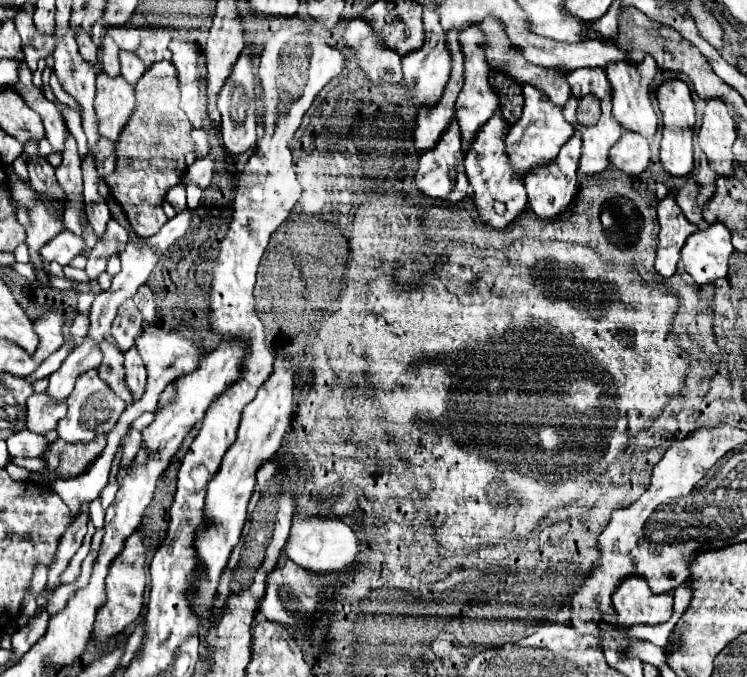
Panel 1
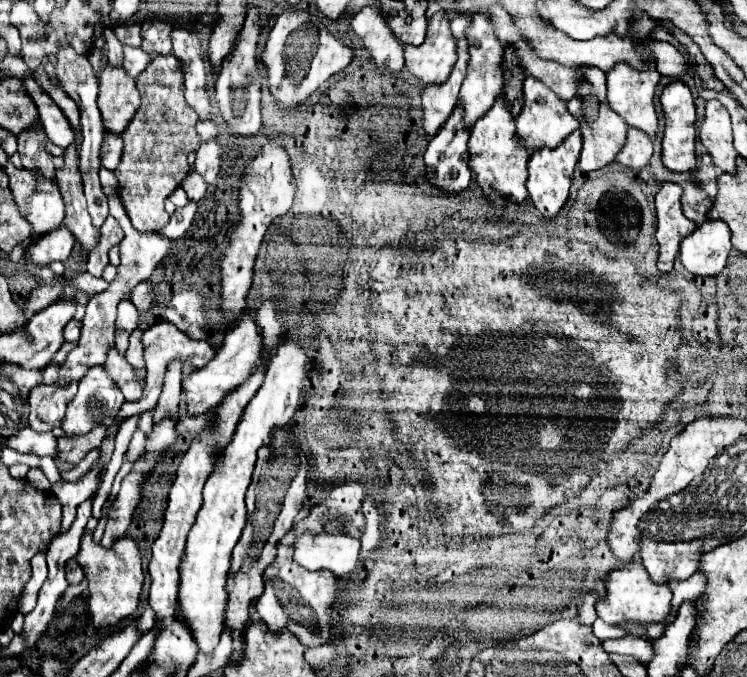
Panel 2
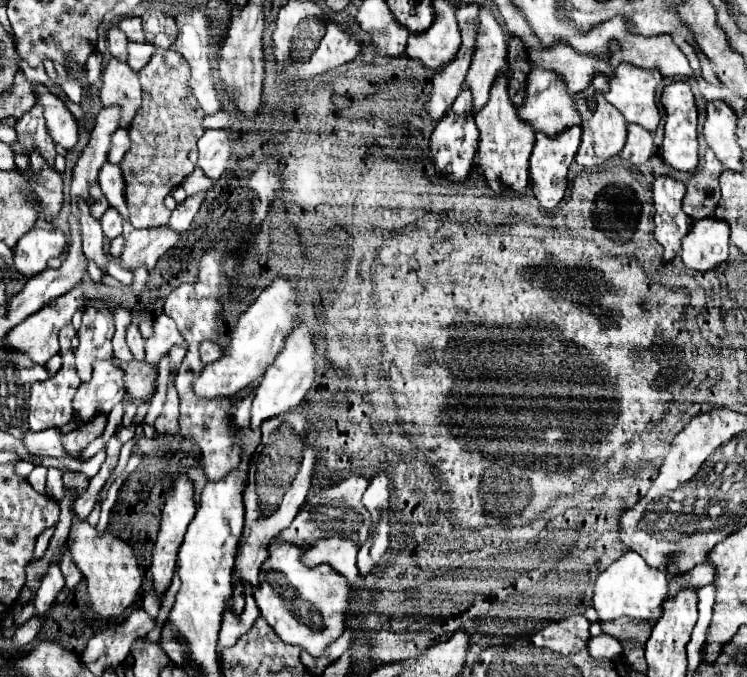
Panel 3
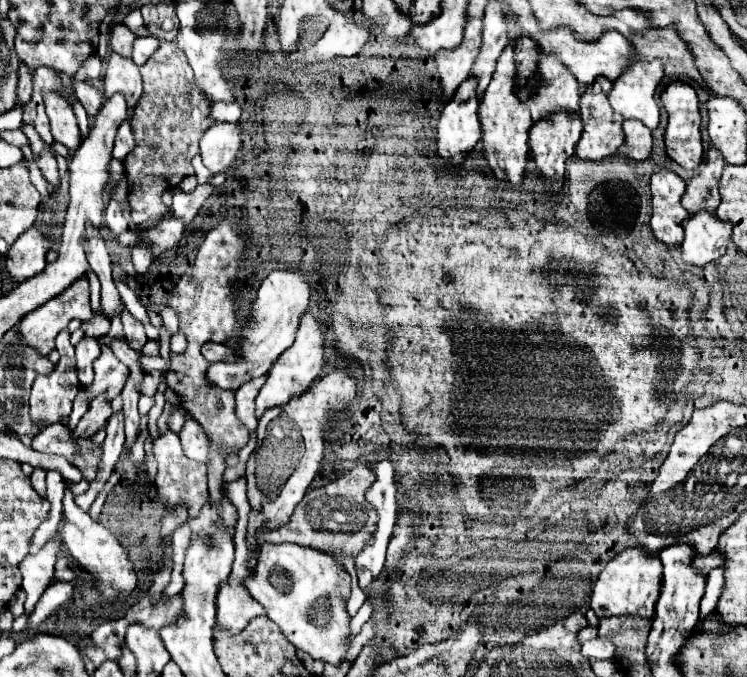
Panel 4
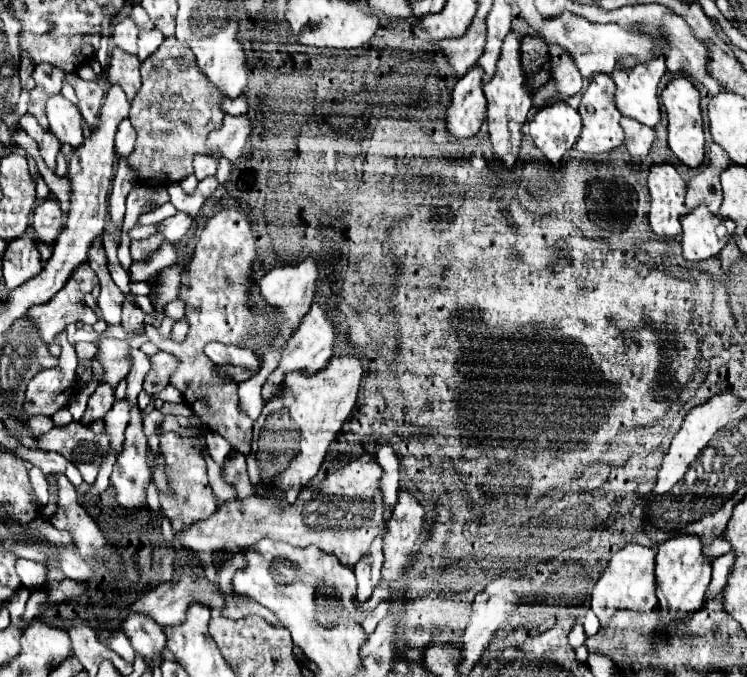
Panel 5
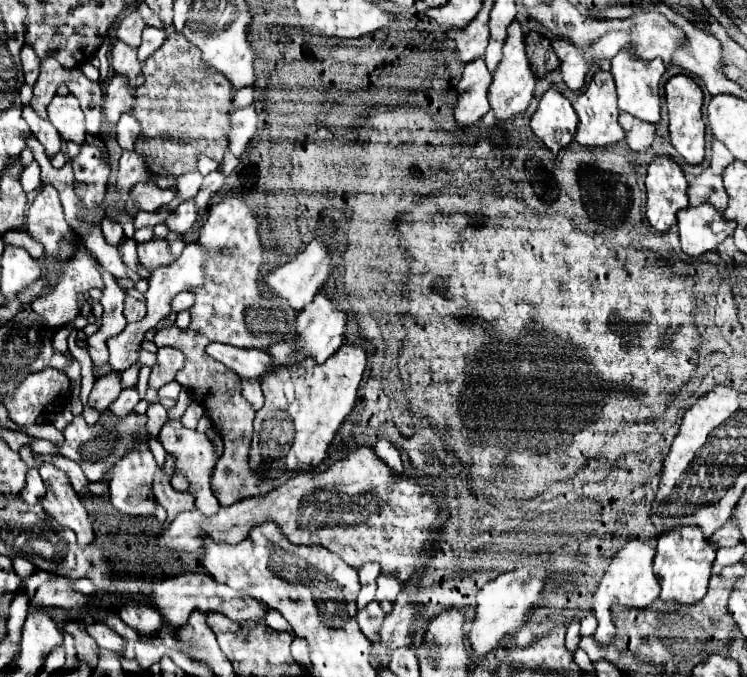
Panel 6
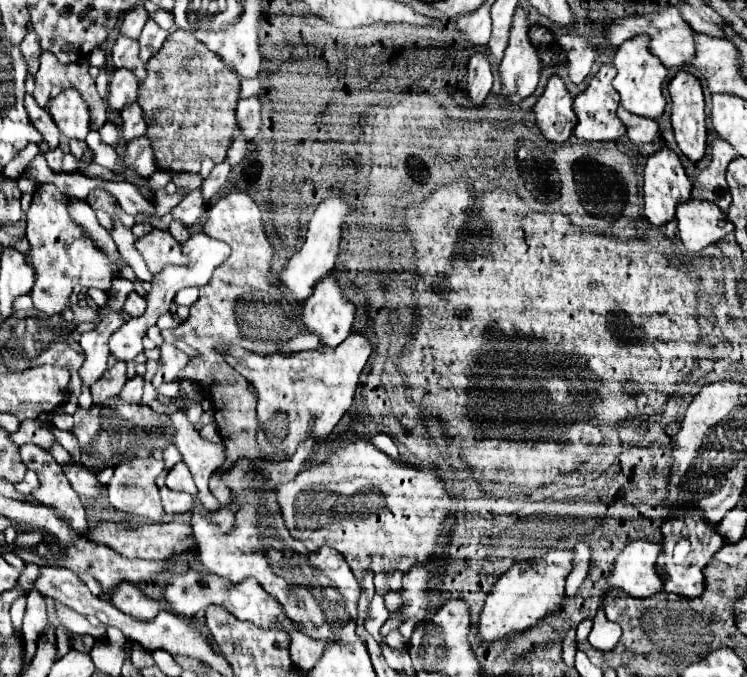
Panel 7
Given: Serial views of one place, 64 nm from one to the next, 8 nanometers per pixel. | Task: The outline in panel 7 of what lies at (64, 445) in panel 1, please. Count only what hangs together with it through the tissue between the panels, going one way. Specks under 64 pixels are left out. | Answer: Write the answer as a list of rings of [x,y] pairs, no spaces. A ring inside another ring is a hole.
[[[118,360],[114,366],[110,366],[110,368],[102,374],[102,380],[98,380],[98,384],[94,384],[94,388],[90,388],[94,404],[104,404],[108,398],[120,394],[120,390],[122,390],[122,386],[126,384],[126,380],[128,380],[128,378],[126,378],[126,362]],[[112,370],[118,370],[118,376],[108,378],[108,376],[112,376]],[[104,380],[106,380],[106,382],[104,382]],[[108,380],[110,380],[110,382],[108,382]]]

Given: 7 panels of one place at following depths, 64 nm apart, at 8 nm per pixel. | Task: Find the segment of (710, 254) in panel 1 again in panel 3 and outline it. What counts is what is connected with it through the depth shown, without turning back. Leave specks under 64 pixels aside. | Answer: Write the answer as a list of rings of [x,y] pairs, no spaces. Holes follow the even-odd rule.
[[[716,218],[696,220],[688,236],[682,240],[682,262],[686,268],[704,272],[722,264],[728,258],[730,226]]]

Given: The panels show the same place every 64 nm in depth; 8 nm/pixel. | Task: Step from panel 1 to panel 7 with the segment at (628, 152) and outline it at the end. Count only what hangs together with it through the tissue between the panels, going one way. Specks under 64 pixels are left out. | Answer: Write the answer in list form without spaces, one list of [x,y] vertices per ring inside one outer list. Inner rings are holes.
[[[622,106],[618,108],[618,116],[622,118],[622,122],[624,122],[626,130],[628,130],[626,134],[634,144],[648,144],[648,142],[652,142],[656,138],[656,134],[658,134],[658,122],[656,120],[632,114]]]

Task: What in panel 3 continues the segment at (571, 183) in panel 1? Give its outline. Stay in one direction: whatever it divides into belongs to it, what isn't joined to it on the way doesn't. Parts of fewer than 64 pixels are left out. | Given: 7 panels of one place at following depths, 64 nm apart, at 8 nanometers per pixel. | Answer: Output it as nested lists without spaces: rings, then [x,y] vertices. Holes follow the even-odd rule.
[[[568,126],[566,130],[550,136],[544,132],[536,132],[536,142],[534,142],[534,150],[530,156],[530,178],[532,178],[532,190],[534,196],[538,198],[540,206],[550,212],[556,208],[556,204],[564,198],[566,192],[566,174],[568,174],[568,166],[574,160],[574,154],[578,150],[580,144],[580,136],[582,136],[582,128],[580,126]]]

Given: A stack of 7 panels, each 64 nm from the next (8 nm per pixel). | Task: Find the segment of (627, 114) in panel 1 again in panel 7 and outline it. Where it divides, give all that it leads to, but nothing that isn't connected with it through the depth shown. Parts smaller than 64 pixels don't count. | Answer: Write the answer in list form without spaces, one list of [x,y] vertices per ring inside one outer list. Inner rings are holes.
[[[640,34],[640,36],[626,40],[618,48],[618,52],[614,56],[614,66],[618,70],[618,76],[614,78],[614,88],[620,94],[620,104],[628,112],[638,114],[638,116],[658,118],[658,116],[662,116],[662,112],[666,108],[666,98],[662,94],[662,82],[666,80],[666,68],[654,54],[650,54],[648,42],[650,42],[650,38]]]

